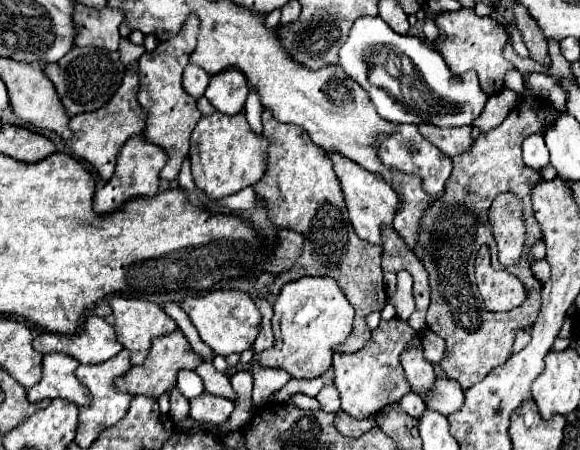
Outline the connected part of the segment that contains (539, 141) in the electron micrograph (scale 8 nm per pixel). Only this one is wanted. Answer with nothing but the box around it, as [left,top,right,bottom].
[522,134,550,170]

